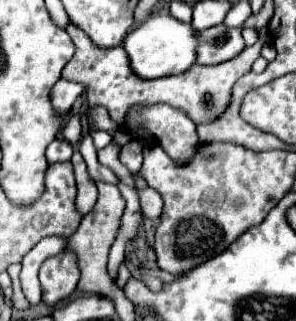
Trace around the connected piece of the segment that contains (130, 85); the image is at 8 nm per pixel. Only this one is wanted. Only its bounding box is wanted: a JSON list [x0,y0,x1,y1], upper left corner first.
[62,23,268,127]

